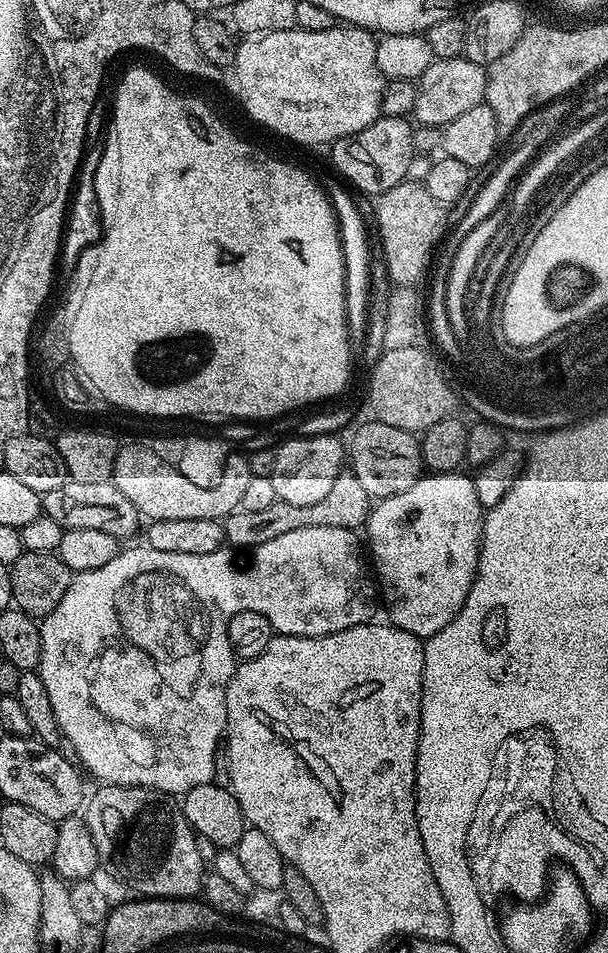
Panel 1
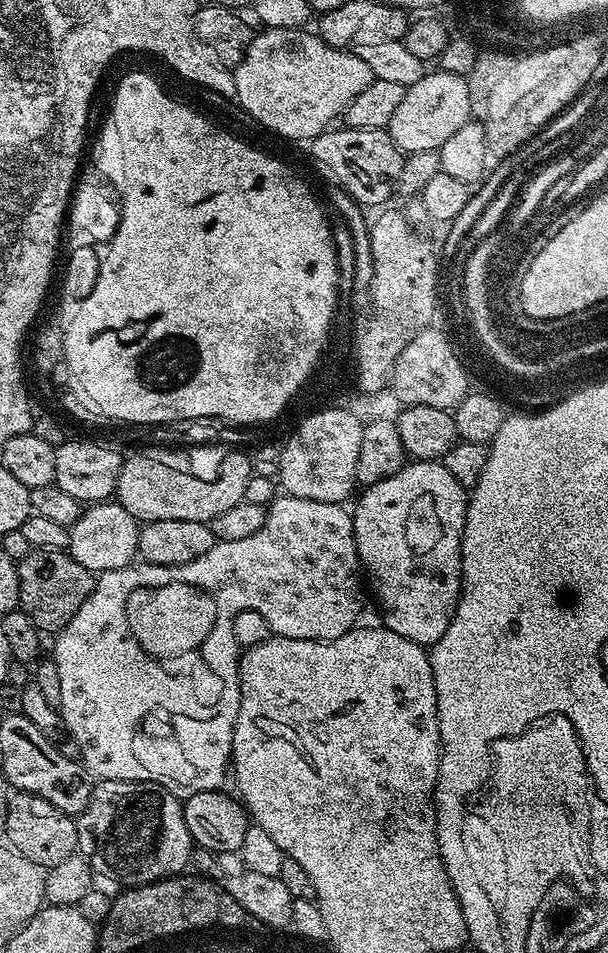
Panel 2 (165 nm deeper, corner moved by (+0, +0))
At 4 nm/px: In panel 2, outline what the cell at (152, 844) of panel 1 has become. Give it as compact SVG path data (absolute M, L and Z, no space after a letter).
M102 780L92 785L92 797L76 820L79 855L89 861L97 873L105 872L126 888L147 886L169 876L179 876L192 863L194 841L186 830L184 805L181 797L160 787L139 780Z

